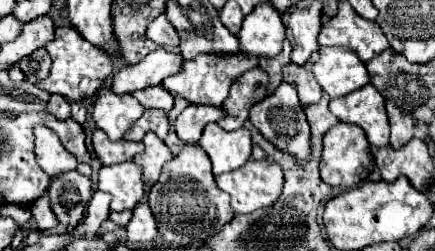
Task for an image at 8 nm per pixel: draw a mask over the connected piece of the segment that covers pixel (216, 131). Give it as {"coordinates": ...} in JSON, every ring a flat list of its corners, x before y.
{"coordinates":[[208,123,204,127,198,145,208,153,214,175,242,167,252,153,252,141,248,129,224,131,216,123]]}

